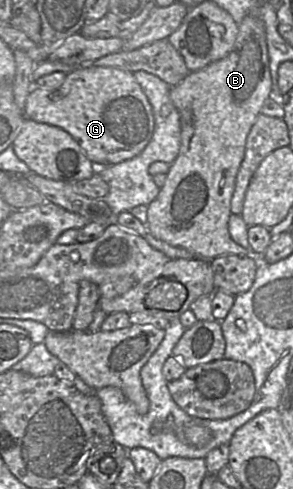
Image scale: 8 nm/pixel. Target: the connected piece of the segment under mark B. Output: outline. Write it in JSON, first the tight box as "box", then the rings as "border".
{"box":[146,16,271,261],"border":[[[246,16],[238,24],[233,49],[227,56],[200,70],[190,72],[179,84],[171,87],[169,97],[180,115],[181,144],[178,156],[169,166],[158,196],[147,205],[146,227],[155,238],[171,246],[183,248],[192,256],[207,261],[222,255],[255,258],[261,256],[232,240],[228,231],[228,220],[236,175],[245,154],[246,139],[271,91],[266,29],[264,22],[256,16]]]}

